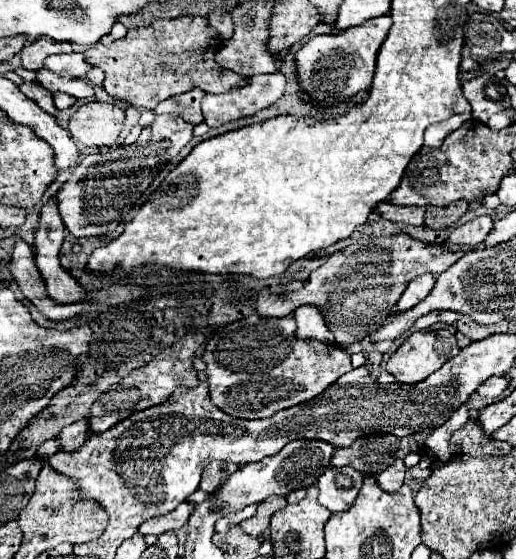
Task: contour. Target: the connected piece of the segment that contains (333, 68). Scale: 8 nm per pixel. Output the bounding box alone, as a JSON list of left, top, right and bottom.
[295,16,391,108]

